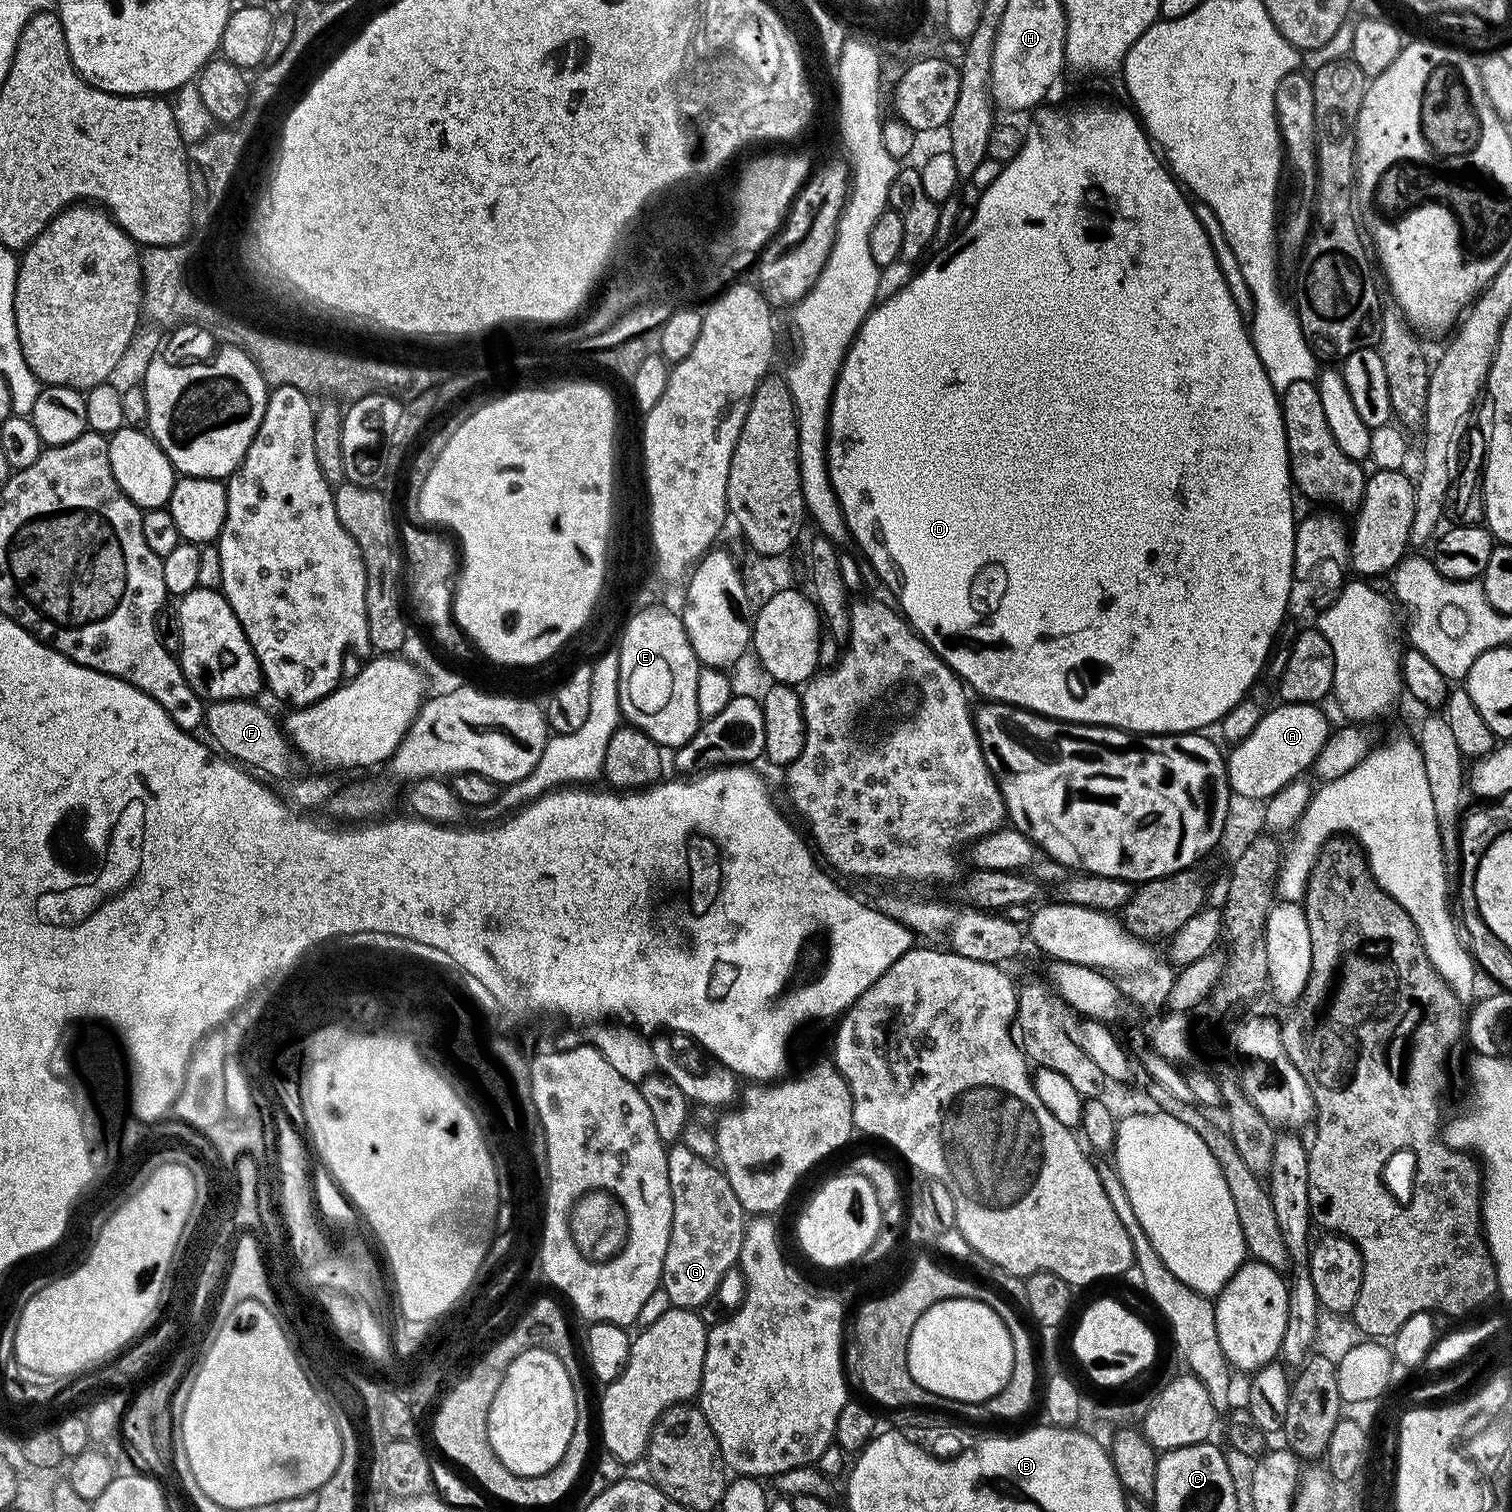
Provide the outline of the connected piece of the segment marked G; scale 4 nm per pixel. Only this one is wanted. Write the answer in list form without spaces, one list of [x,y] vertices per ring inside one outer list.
[[[683,1142],[673,1143],[668,1148],[666,1170],[670,1178],[672,1195],[672,1229],[660,1275],[662,1292],[668,1295],[667,1303],[673,1308],[700,1310],[707,1300],[709,1303],[715,1297],[718,1282],[722,1282],[722,1274],[726,1274],[726,1270],[737,1267],[740,1253],[744,1251],[746,1213],[738,1194],[734,1194],[734,1186],[730,1186],[724,1169],[713,1161],[702,1158]]]

